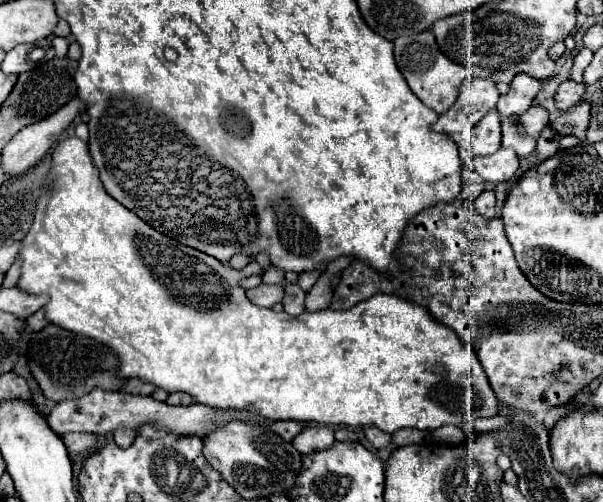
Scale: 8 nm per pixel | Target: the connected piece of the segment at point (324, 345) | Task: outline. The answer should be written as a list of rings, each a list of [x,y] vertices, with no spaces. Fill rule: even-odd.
[[[67,137],[59,141],[53,155],[53,167],[47,175],[49,189],[43,189],[43,195],[37,199],[37,211],[33,225],[29,233],[21,241],[21,251],[17,259],[21,261],[21,277],[17,283],[17,289],[27,291],[31,295],[47,295],[49,301],[43,307],[45,319],[53,325],[59,325],[71,333],[91,337],[103,345],[107,345],[119,359],[119,371],[117,375],[121,379],[141,379],[145,383],[153,383],[155,387],[167,391],[167,393],[187,393],[197,403],[213,405],[213,407],[237,407],[237,409],[249,409],[259,411],[263,417],[269,419],[283,419],[283,421],[313,421],[321,423],[331,429],[339,427],[377,427],[385,433],[395,433],[405,427],[413,429],[439,429],[443,425],[463,425],[467,421],[479,419],[479,417],[493,417],[497,411],[497,397],[487,381],[487,375],[475,355],[475,351],[463,343],[449,327],[435,323],[433,317],[427,313],[427,309],[401,301],[395,295],[373,295],[367,301],[357,303],[355,307],[347,311],[335,311],[335,309],[323,309],[315,313],[305,313],[301,317],[293,317],[285,311],[263,311],[263,307],[247,307],[245,289],[241,287],[241,279],[253,275],[253,263],[249,263],[245,269],[233,269],[217,261],[215,257],[209,257],[207,253],[201,253],[197,249],[191,249],[179,241],[173,241],[171,237],[155,231],[151,225],[141,221],[137,215],[133,215],[127,207],[117,203],[105,189],[99,179],[99,169],[95,167],[89,147],[79,137]]]

